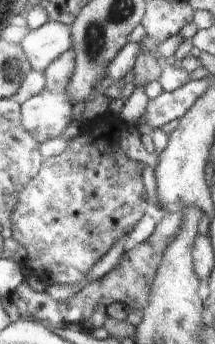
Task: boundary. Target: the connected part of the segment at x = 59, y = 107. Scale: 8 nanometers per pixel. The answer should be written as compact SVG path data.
M71 49L58 56L44 71L45 86L37 96L20 104L21 128L38 144L56 138L70 125L73 118L73 103L67 96L67 85L74 71L74 54Z

